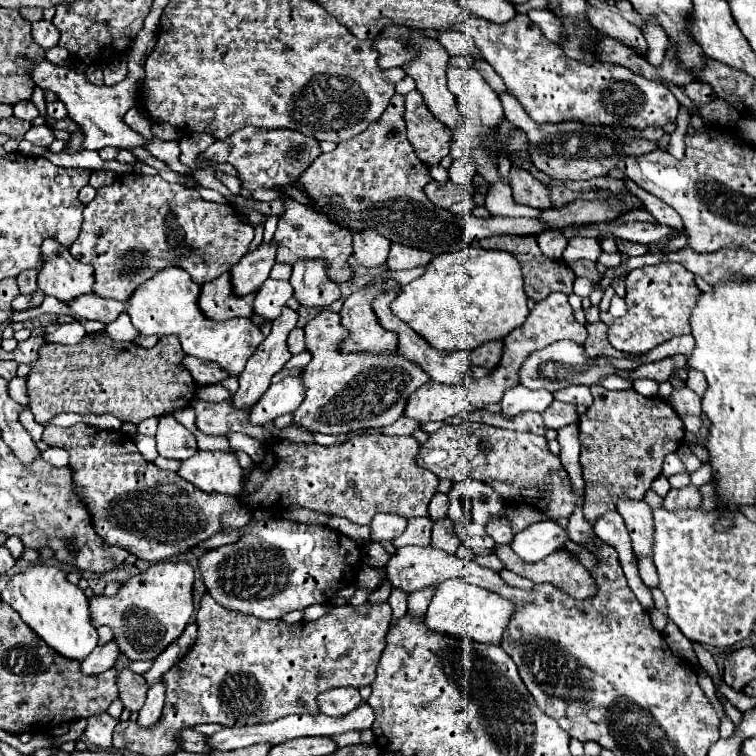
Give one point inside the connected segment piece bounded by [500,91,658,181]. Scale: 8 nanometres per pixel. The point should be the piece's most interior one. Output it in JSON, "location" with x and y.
{"location":[566,150]}

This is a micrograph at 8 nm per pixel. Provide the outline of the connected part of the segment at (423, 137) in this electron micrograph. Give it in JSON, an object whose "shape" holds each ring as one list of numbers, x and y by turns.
{"shape":[[414,89,404,99,404,121,408,125,408,141,414,145,416,151,426,151,426,157,420,157,426,165,438,165,450,149,448,129,440,121,436,121,436,117,426,109,420,91]]}

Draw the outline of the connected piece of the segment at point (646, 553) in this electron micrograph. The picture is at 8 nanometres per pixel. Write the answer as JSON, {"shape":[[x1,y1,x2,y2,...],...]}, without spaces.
{"shape":[[624,497,616,503,616,509,622,515,622,519,630,531,632,549,634,549,636,557,638,559,650,557,652,555,652,531,654,531,650,505,642,499,636,501,636,499]]}

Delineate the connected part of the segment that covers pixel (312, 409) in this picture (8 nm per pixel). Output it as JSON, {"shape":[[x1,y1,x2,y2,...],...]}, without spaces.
{"shape":[[322,309,312,321,306,323,306,349,312,353,312,361,306,365,304,371,304,385,306,385,306,397,302,405,294,411,294,421,320,433,348,433,354,429,372,429,372,427,386,427,392,425,396,419,402,417,404,407,408,403,408,397,430,381,430,375,424,373,424,369,410,359,400,357,398,351,392,355,372,355,364,351,350,351,342,353,340,343,346,339,346,331,340,323,340,313]]}

